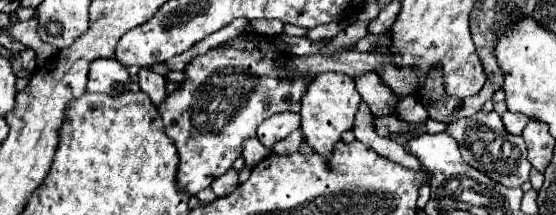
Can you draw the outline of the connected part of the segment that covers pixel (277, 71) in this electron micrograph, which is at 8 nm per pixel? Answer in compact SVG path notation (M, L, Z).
M251 33L245 41L237 41L231 47L211 49L209 53L195 57L187 65L187 79L177 91L169 93L165 103L159 107L159 115L165 123L165 133L177 147L177 185L181 191L185 191L187 195L197 195L199 191L207 189L215 177L227 173L233 161L241 157L241 143L249 137L255 137L259 123L263 123L275 113L289 111L291 105L303 97L311 77L289 77L283 69L285 59L287 55L281 55L271 39Z

